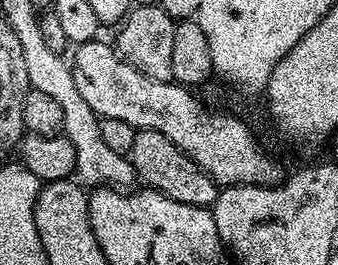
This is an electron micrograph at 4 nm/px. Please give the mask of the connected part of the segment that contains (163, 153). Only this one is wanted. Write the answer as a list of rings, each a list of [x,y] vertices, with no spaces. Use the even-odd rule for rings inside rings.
[[[139,129],[132,139],[132,147],[128,154],[129,161],[137,173],[137,180],[143,186],[160,191],[168,195],[168,199],[176,199],[180,203],[210,207],[217,199],[220,186],[199,167],[193,159],[168,135],[160,135],[160,131]]]

